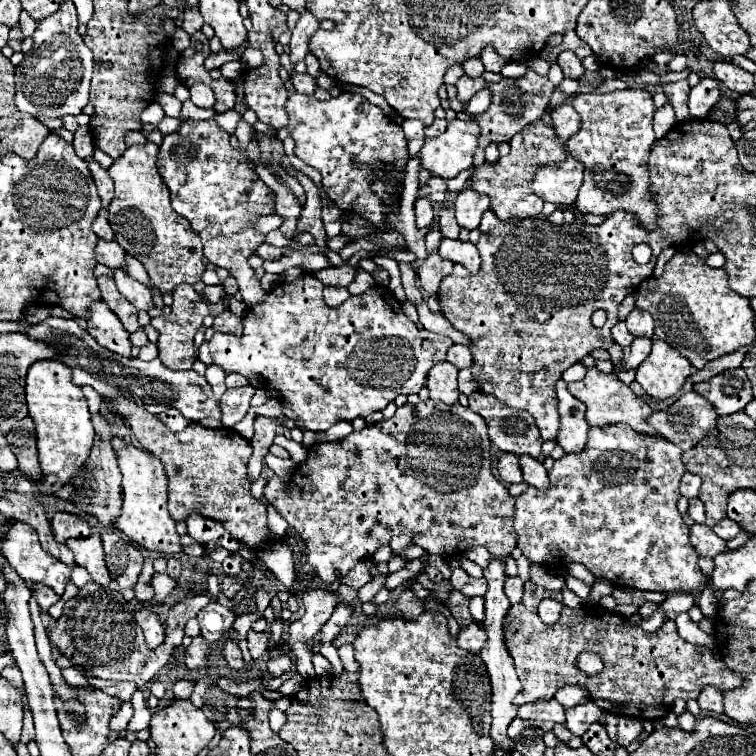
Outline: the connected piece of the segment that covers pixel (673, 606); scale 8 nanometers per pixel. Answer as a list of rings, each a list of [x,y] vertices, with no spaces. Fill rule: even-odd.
[[[672,593],[664,603],[662,609],[664,611],[672,611],[672,613],[682,613],[682,611],[690,611],[690,607],[696,603],[694,593]]]

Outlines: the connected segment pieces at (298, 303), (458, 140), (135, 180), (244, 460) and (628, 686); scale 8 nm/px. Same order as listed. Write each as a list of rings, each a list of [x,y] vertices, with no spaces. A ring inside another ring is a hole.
[[[310,273],[300,275],[292,283],[280,281],[268,293],[264,303],[246,311],[244,333],[240,337],[214,333],[210,339],[210,355],[216,365],[226,373],[240,373],[244,377],[254,375],[262,381],[272,381],[278,387],[278,393],[290,401],[292,411],[296,413],[296,425],[304,431],[316,433],[326,431],[338,421],[354,421],[356,417],[368,417],[374,411],[382,411],[396,399],[396,395],[420,393],[428,371],[436,363],[444,361],[448,349],[454,345],[450,337],[416,329],[416,325],[402,313],[402,305],[396,301],[392,291],[384,287],[370,287],[362,295],[352,295],[336,309],[326,307],[322,289],[324,285]],[[376,339],[404,339],[404,347],[408,347],[408,363],[412,363],[412,371],[408,371],[408,383],[404,383],[404,387],[368,387],[368,383],[356,383],[356,379],[352,379],[352,359],[356,359],[360,343],[376,343]]]
[[[450,121],[442,135],[424,141],[418,153],[420,167],[434,177],[456,177],[460,171],[472,167],[478,135],[480,127],[474,121]]]
[[[154,143],[132,145],[112,163],[108,175],[112,177],[116,191],[108,209],[108,221],[114,229],[116,243],[146,267],[152,283],[162,293],[170,293],[176,285],[188,283],[193,285],[202,301],[208,303],[204,295],[206,285],[202,282],[206,269],[202,263],[202,241],[188,219],[172,209],[170,191],[156,169],[156,155],[158,145]]]
[[[104,399],[104,403],[114,415],[128,421],[142,449],[162,461],[170,483],[168,511],[174,521],[184,521],[188,515],[198,513],[206,519],[220,521],[224,529],[248,549],[266,549],[270,543],[266,505],[250,493],[248,459],[252,447],[242,435],[224,427],[206,429],[200,423],[190,423],[184,431],[174,433],[156,415],[144,411],[144,407],[136,407],[136,403],[128,399]],[[112,403],[116,405],[114,409],[110,407]]]
[[[526,581],[522,601],[512,605],[504,617],[504,641],[522,681],[522,691],[514,697],[516,707],[552,699],[564,685],[582,685],[610,713],[656,721],[670,713],[676,697],[684,701],[698,699],[700,691],[708,685],[718,691],[730,691],[744,681],[722,659],[716,661],[708,647],[684,641],[674,621],[666,621],[656,633],[648,633],[640,625],[632,625],[626,617],[606,611],[600,605],[582,605],[580,609],[562,607],[560,619],[554,625],[544,625],[536,611],[538,603],[546,597],[562,601],[560,591],[548,591]],[[580,651],[596,651],[604,661],[604,671],[596,677],[586,677],[576,667]]]

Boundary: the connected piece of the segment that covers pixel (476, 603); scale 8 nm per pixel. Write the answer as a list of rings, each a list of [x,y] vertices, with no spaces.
[[[482,597],[470,599],[470,613],[478,623],[482,623],[482,619],[484,619],[484,599]]]

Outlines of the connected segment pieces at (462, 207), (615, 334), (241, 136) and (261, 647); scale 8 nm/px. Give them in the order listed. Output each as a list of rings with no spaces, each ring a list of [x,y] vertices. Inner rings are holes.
[[[470,187],[462,189],[456,197],[454,209],[456,209],[456,221],[460,227],[472,231],[480,225],[480,217],[482,213],[490,207],[490,199],[486,195],[480,195],[476,191],[472,191]]]
[[[618,321],[618,323],[612,327],[612,339],[614,339],[614,343],[618,343],[618,345],[622,345],[622,347],[628,347],[628,345],[634,341],[634,337],[628,335],[628,329],[626,329],[626,323],[624,323],[624,321]]]
[[[240,119],[240,121],[238,121],[238,127],[236,127],[236,131],[234,131],[234,135],[236,135],[238,141],[240,141],[240,151],[246,153],[246,147],[248,147],[252,135],[254,135],[254,127],[248,125],[244,119]]]
[[[256,631],[248,633],[248,651],[252,659],[258,659],[268,651],[268,639],[270,639],[268,633],[256,633]]]

